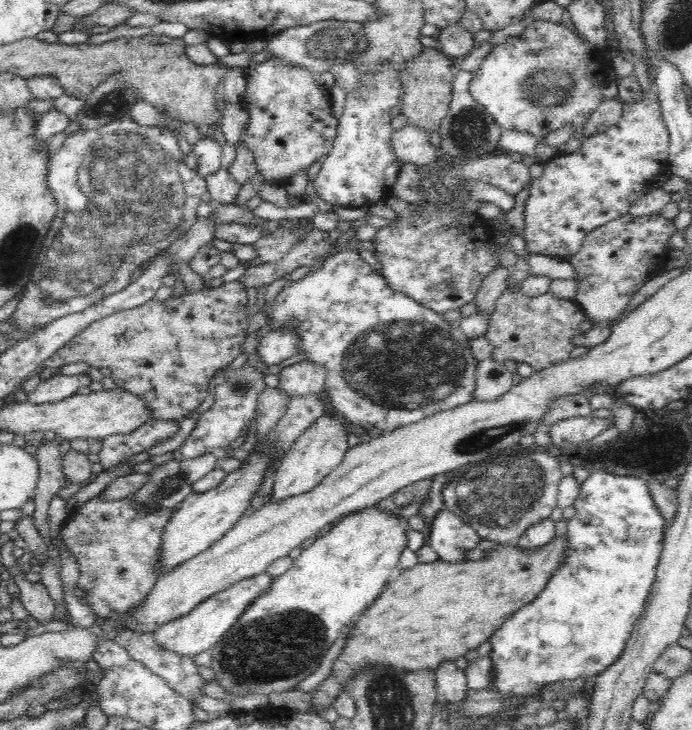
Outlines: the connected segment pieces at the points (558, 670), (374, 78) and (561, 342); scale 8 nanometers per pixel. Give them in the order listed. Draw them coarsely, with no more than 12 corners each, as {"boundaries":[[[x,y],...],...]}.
{"boundaries":[[[594,470],[565,562],[491,636],[492,690],[538,696],[621,656],[664,517]],[[400,71],[361,75],[313,183],[326,204],[384,203]],[[514,276],[485,337],[492,360],[542,372],[570,359],[584,309]]]}

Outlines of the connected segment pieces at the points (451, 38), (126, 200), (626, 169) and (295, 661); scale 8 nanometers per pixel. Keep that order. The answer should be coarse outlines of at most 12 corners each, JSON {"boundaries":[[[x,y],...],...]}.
{"boundaries":[[[459,22],[438,32],[439,50],[458,61],[478,45]],[[129,117],[49,158],[16,342],[196,224],[193,151]],[[654,88],[525,202],[529,254],[568,261],[669,171]],[[343,517],[211,648],[230,696],[293,690],[366,612],[406,520]]]}

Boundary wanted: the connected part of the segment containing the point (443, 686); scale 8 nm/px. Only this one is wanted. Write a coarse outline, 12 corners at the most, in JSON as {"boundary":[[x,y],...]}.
{"boundary":[[455,662],[434,672],[438,692],[447,702],[461,703],[470,689]]}

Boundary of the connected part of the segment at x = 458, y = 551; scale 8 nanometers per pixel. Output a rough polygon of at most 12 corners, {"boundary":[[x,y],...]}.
{"boundary":[[448,509],[428,545],[444,562],[464,562],[482,538]]}

